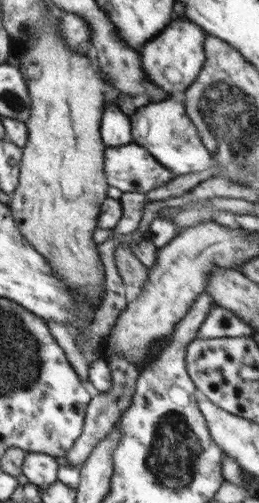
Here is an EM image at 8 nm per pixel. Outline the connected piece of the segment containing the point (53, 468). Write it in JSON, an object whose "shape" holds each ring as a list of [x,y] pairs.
{"shape":[[[27,453],[22,465],[22,473],[33,485],[40,487],[55,483],[58,474],[58,458],[52,455]]]}

